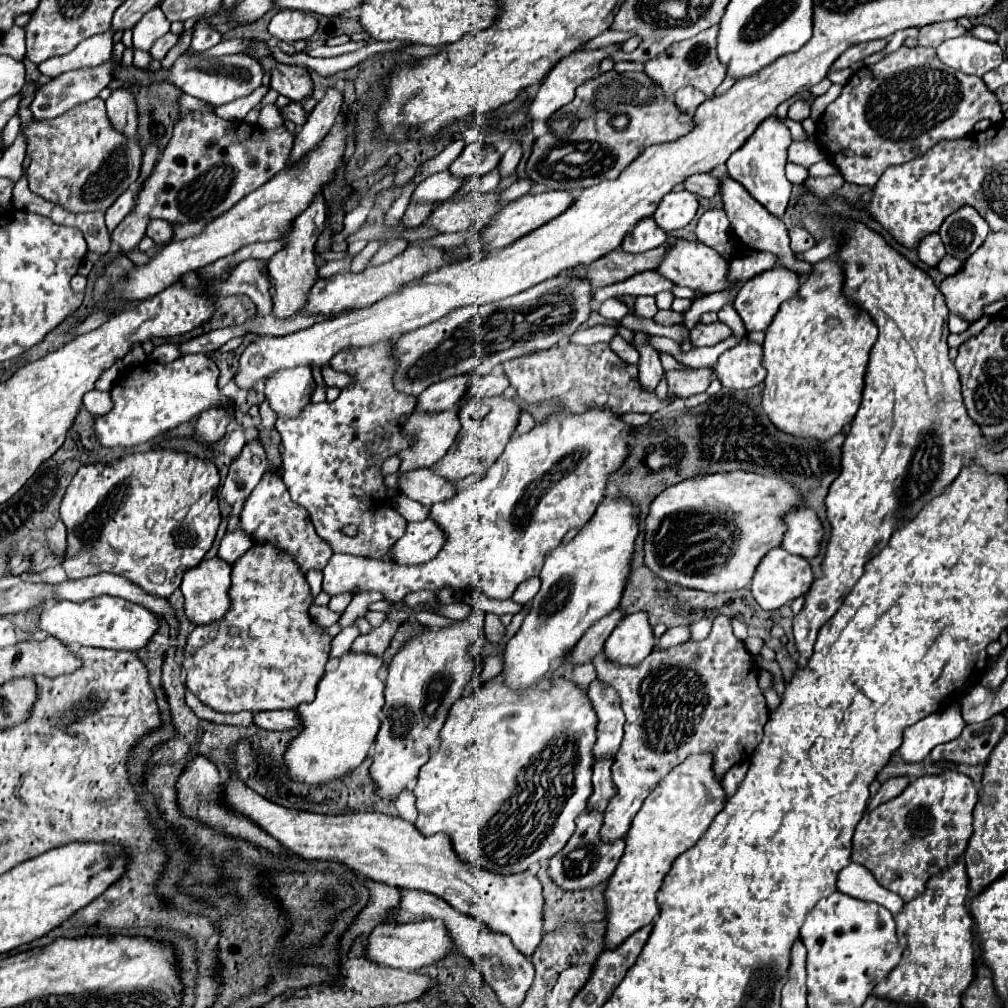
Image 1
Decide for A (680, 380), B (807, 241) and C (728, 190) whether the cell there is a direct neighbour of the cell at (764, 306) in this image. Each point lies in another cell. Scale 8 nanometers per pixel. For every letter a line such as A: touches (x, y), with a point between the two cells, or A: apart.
A: apart
B: apart
C: touches (788, 269)

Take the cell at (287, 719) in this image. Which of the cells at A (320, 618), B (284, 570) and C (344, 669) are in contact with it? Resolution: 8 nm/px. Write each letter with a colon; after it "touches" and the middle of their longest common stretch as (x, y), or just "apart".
A: apart
B: touches (275, 709)
C: touches (298, 718)

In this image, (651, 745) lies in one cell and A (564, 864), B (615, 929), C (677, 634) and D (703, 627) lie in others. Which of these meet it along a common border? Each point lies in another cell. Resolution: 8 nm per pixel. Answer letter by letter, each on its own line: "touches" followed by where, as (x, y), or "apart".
A: touches (600, 836)
B: touches (664, 778)
C: touches (671, 647)
D: touches (708, 634)

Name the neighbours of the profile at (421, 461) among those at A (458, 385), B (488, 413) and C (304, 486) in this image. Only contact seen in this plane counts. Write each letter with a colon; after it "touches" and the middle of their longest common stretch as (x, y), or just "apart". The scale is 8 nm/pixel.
A: touches (434, 412)
B: touches (451, 443)
C: touches (405, 447)

